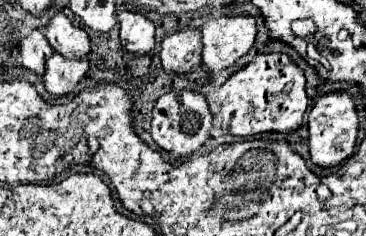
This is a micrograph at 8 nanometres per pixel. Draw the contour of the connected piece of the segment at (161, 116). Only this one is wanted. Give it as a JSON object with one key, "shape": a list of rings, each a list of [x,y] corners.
{"shape":[[[192,89],[168,91],[156,101],[152,109],[150,135],[162,149],[170,151],[176,157],[184,157],[202,147],[202,143],[208,139],[210,123],[212,123],[212,111],[202,93],[196,93]]]}

